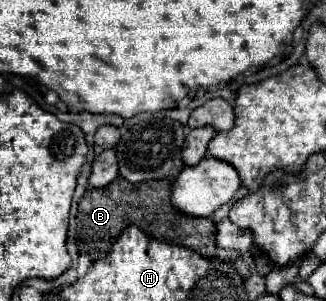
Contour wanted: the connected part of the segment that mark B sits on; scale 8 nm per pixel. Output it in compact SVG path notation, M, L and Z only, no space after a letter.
M123 178L113 180L113 184L107 184L105 188L87 188L77 204L77 218L75 224L69 214L69 232L67 232L67 250L73 258L73 268L77 266L77 258L81 254L87 254L93 262L107 256L123 228L137 226L143 232L147 232L151 238L167 242L167 244L179 244L183 248L189 248L197 252L203 258L215 258L215 224L211 218L189 218L179 214L171 206L171 186L167 180L159 180L149 186L149 182L141 184L129 184Z

